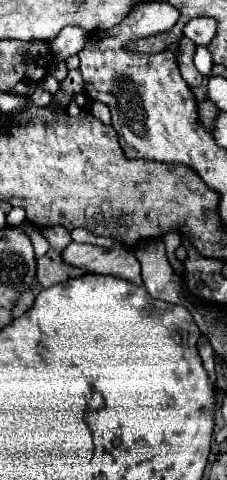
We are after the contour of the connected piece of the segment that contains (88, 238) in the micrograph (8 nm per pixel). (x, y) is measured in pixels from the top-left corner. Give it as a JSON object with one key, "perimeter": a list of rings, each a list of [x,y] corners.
{"perimeter":[[[73,229],[71,235],[73,235],[73,241],[79,241],[79,243],[93,243],[93,245],[97,245],[97,241],[101,241],[101,237],[89,233],[87,229]]]}

